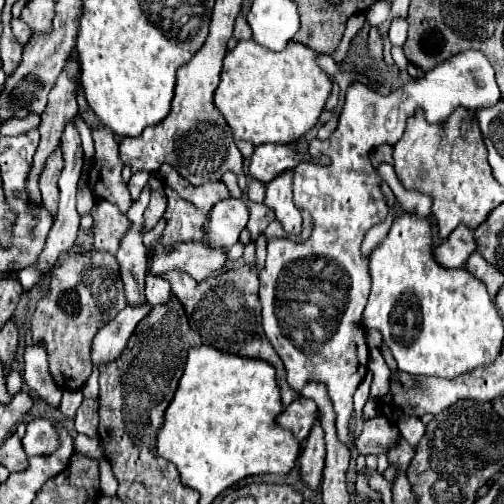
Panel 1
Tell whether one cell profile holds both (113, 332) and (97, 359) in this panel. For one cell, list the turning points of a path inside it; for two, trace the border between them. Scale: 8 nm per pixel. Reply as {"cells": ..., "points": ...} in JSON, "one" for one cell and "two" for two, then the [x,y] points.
{"cells":"one","points":[[106,346]]}

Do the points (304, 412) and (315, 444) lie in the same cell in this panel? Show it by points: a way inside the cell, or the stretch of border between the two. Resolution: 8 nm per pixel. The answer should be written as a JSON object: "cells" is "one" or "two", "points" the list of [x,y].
{"cells":"two","points":[[306,440],[307,436],[310,434],[311,431],[311,424],[314,424],[315,416],[317,416],[318,411]]}

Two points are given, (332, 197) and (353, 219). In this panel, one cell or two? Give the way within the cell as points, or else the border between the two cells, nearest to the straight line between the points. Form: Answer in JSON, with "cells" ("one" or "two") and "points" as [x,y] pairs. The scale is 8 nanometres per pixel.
{"cells":"one","points":[[353,194],[356,216]]}

